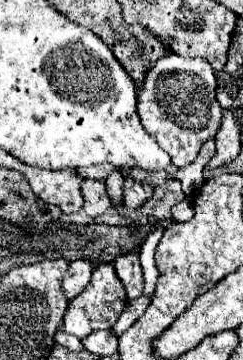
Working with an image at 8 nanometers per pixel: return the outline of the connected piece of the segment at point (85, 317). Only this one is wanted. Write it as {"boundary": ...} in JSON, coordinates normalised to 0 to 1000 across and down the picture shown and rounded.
{"boundary":[[[416,733],[407,744],[391,744],[358,800],[309,833],[284,839],[276,867],[259,878],[259,917],[333,944],[391,917],[449,917],[449,911],[465,911],[481,883],[514,861],[514,844],[523,844],[523,822],[514,822],[498,778],[473,761],[465,733]]]}

